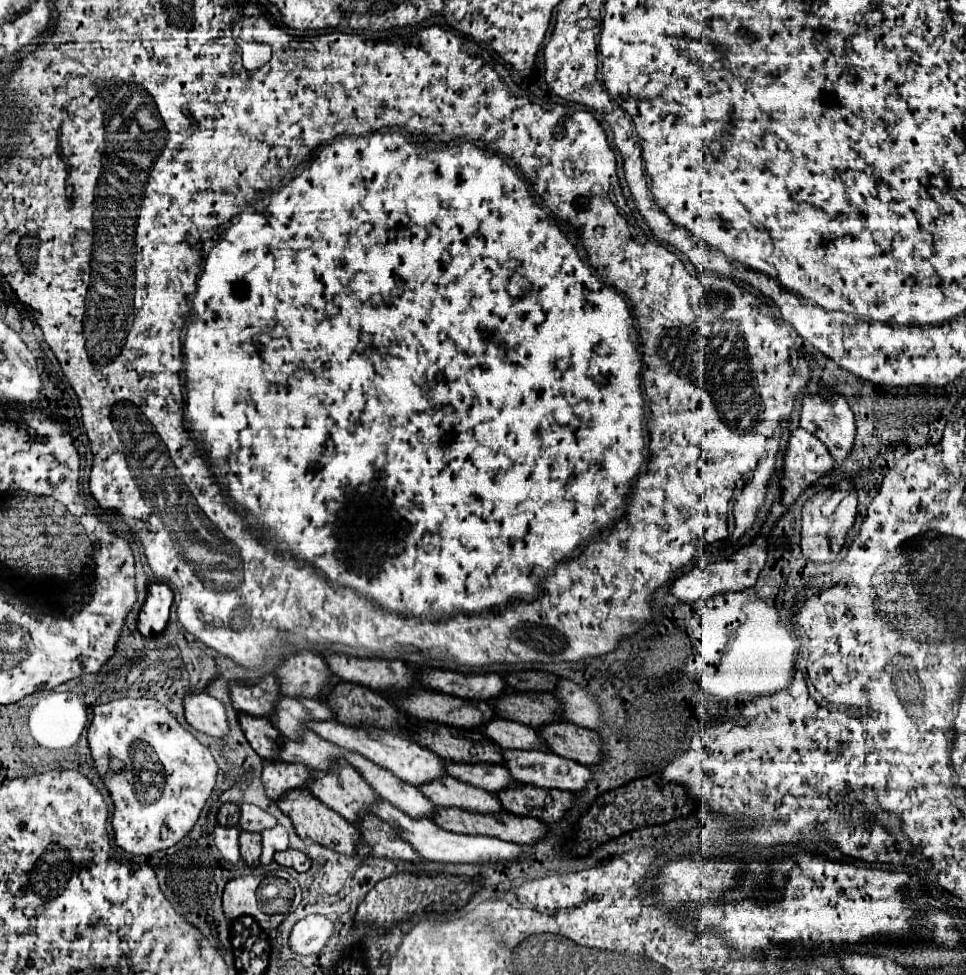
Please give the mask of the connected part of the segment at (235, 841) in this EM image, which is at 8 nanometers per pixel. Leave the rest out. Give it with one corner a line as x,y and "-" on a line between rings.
217,826
215,828
215,846
219,848
219,852
223,854
225,860
235,864
241,858
239,856
239,828

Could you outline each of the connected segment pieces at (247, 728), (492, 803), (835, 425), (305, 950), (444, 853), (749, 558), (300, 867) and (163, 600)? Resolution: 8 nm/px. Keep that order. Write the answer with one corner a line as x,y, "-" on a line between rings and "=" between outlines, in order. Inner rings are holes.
239,712
239,724
247,742
253,750
259,752
261,758
275,758
275,752
279,750
277,742
283,742
283,736
275,726
271,726
267,716
251,716
=
439,778
439,782
427,782
427,786
419,786
435,806
441,808
463,808
471,812
481,814
495,814
501,812
501,802
495,798
495,794
479,790
475,786
467,786
465,782
459,782
457,778
=
833,390
805,396
801,408
801,428
815,434
835,460
843,460
855,440
855,420
845,398
=
307,916
299,920
289,934
289,948
295,954
317,954
333,934
333,922
325,916
=
377,800
375,804
371,804
367,808
369,814
381,818
383,822
387,822
405,842
409,842
419,856
427,858
427,860
439,860
439,862
497,862
497,860
513,860
517,856
523,856
523,846
499,840
499,838
491,838
491,836
467,836
467,834
453,834
447,832
443,828
439,828
435,822
431,820
413,820
409,814
403,814
403,810
399,810
397,806
391,806
387,800
=
757,544
743,546
729,560
719,560
719,562
713,562
707,566
695,566
693,570
689,570
687,574
677,578
669,592
679,600
703,600
703,598
709,598
709,596
719,594
719,592
737,592
737,590
751,588
757,580
759,570
765,564
765,554
751,550
753,546
757,546
=
289,848
289,850
285,850
285,852
275,854
275,858
273,858
273,860
275,860
277,864
287,866
287,868
293,868
293,870
297,870
297,872
307,872
307,870
311,868
311,860
309,860
303,852
293,850
293,848
=
149,582
147,598
137,618
137,628
143,636
157,636
165,630
169,620
169,608
173,604
173,592
167,584

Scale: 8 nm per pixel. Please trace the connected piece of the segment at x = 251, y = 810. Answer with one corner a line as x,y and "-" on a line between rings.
253,804
241,806
241,820
239,820
241,830
263,832
265,828
273,828
275,824
277,824
277,820
271,814
263,812
259,806
253,806

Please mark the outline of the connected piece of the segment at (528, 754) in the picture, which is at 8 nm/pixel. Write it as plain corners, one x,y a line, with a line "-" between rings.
503,750
503,766
509,770
511,778
515,778
519,784
533,784
539,788
557,788
557,790
577,792
587,784
587,780
591,780
591,772
587,766
545,750
539,750
539,752
537,750

